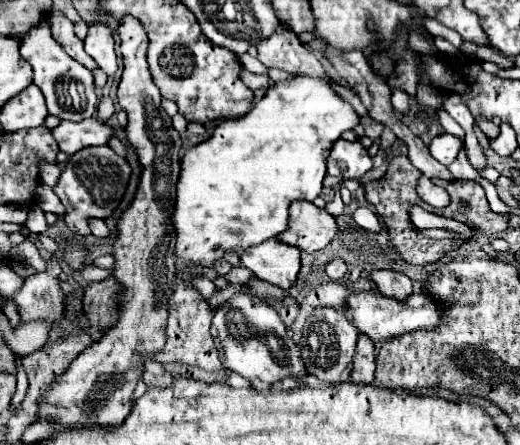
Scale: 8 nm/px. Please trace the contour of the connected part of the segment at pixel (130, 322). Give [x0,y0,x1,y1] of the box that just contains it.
[38,18,180,428]

